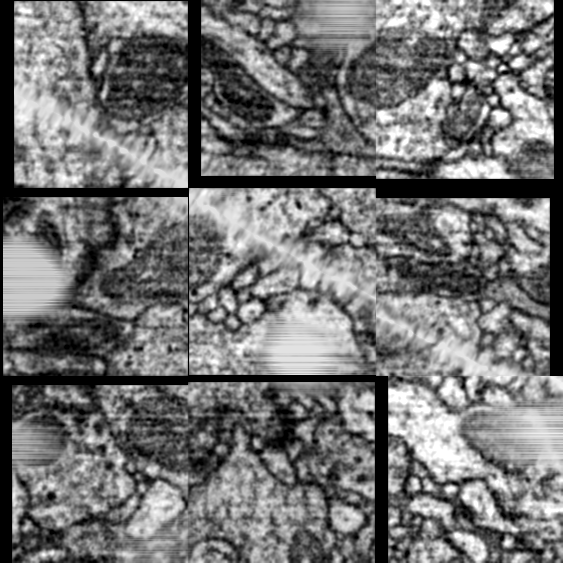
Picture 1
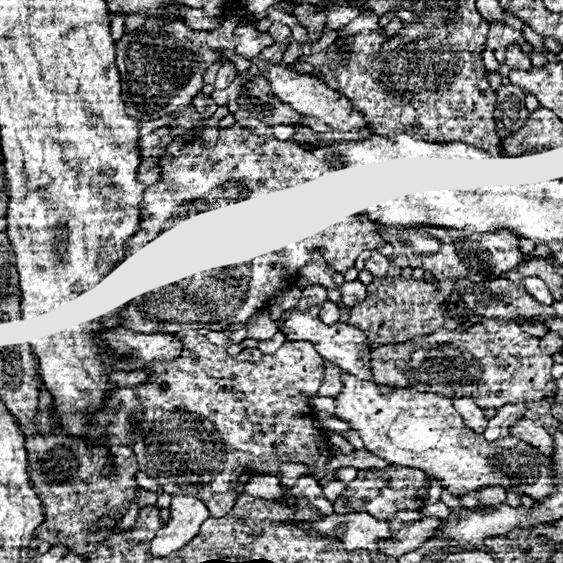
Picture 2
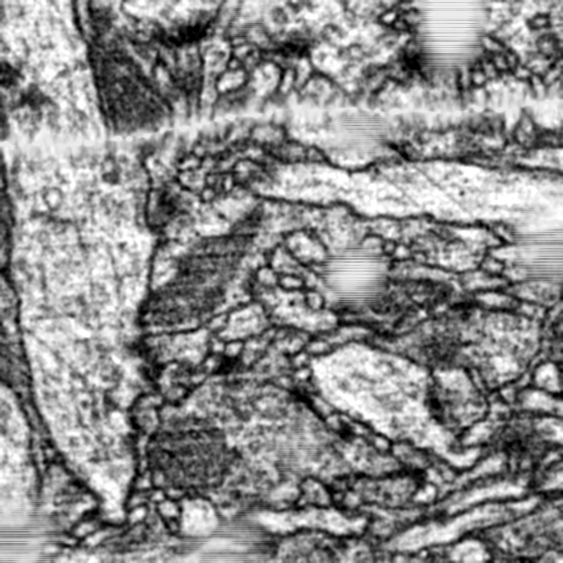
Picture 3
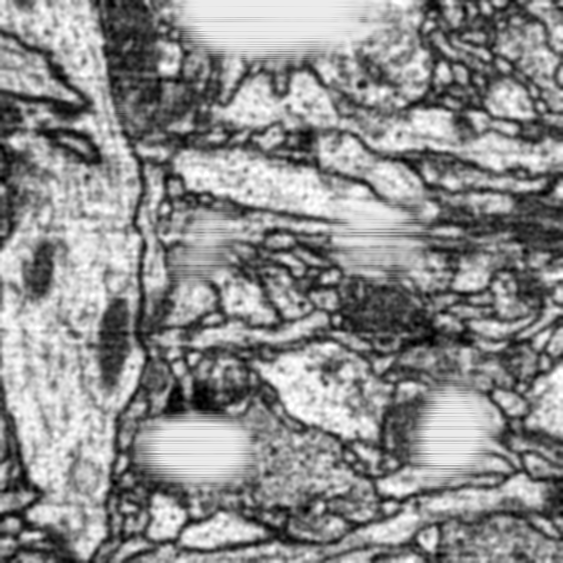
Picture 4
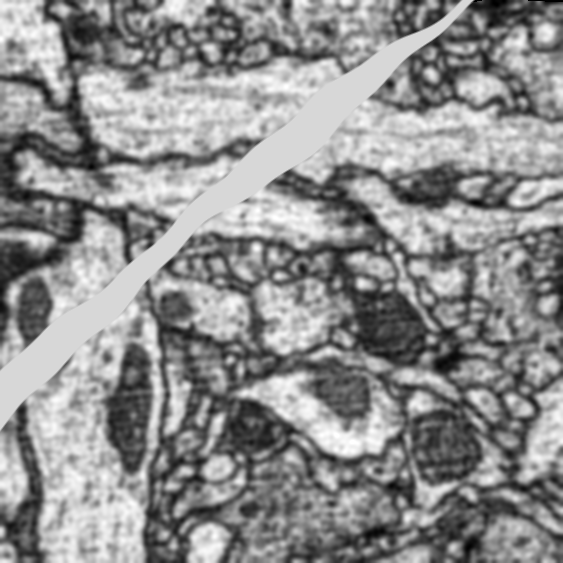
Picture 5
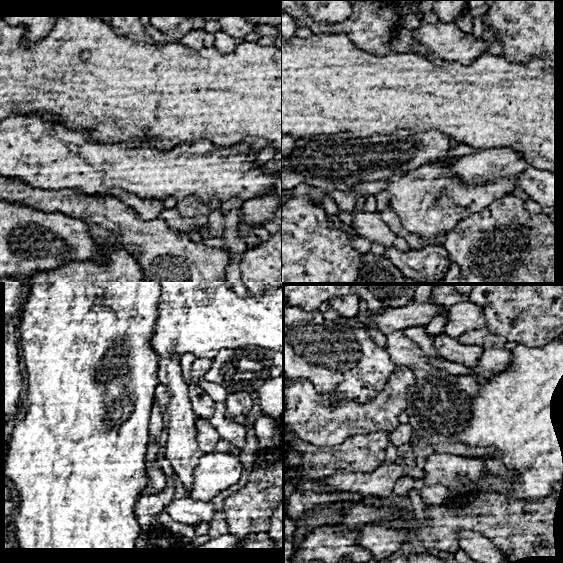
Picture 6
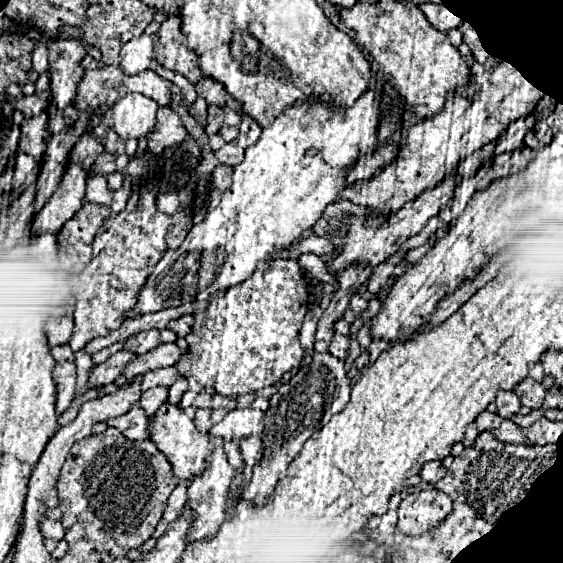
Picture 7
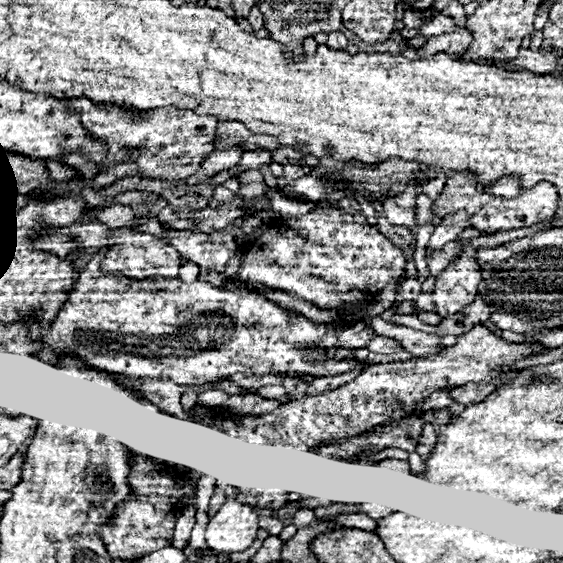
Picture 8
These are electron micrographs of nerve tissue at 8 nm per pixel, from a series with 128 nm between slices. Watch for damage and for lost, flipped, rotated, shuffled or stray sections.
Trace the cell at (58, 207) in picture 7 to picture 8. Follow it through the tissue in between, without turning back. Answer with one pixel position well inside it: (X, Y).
(296, 552)

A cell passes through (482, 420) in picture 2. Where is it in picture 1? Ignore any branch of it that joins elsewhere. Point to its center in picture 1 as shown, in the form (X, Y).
(453, 394)

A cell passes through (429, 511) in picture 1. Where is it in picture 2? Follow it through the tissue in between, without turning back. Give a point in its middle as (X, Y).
(411, 536)

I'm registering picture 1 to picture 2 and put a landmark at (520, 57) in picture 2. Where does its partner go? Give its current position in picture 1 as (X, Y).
(483, 58)

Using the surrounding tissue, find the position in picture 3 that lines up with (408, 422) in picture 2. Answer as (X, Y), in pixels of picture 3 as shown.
(406, 407)

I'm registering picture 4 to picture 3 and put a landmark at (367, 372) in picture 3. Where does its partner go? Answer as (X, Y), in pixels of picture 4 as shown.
(341, 389)

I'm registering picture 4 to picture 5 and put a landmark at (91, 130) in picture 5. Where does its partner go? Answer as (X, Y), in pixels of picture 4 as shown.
(109, 96)

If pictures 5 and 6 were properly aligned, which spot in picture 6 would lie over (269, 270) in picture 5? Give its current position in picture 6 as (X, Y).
(264, 241)

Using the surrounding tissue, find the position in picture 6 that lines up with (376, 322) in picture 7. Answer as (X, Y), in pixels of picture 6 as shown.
(218, 181)

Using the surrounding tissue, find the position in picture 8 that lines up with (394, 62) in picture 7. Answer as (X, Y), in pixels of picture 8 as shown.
(37, 316)

